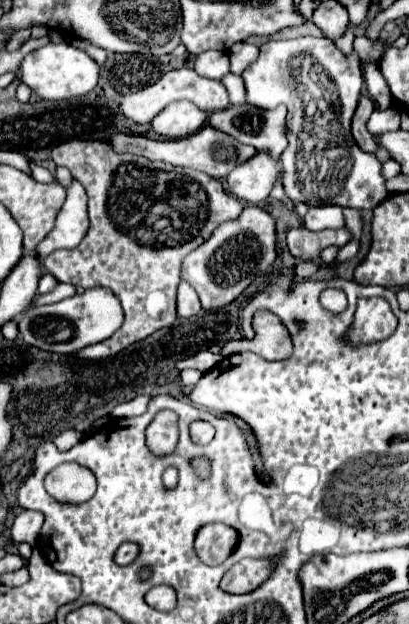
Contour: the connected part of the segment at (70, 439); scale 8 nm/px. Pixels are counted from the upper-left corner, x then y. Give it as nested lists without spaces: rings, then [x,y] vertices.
[[[68,429],[64,431],[64,433],[60,433],[56,439],[53,439],[53,442],[56,443],[56,447],[58,447],[58,449],[66,451],[66,449],[74,447],[82,437],[84,437],[82,433],[76,433],[74,429]]]

